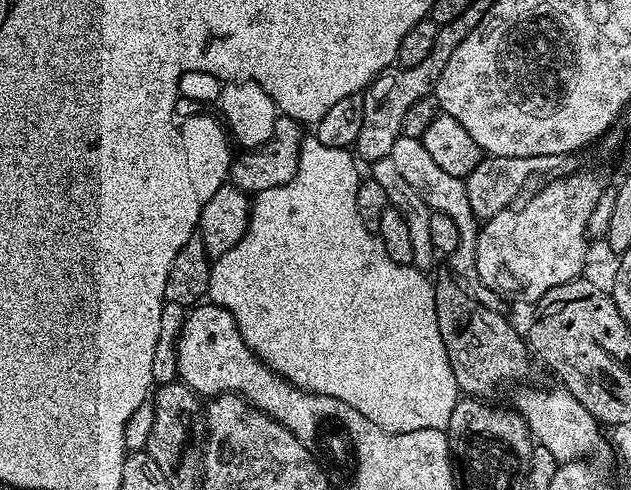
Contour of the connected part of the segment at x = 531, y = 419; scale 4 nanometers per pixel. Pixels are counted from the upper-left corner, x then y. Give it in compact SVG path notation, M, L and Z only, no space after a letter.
M563 385L553 390L522 390L516 396L515 409L523 416L539 445L554 455L557 463L587 459L600 446L601 423Z

